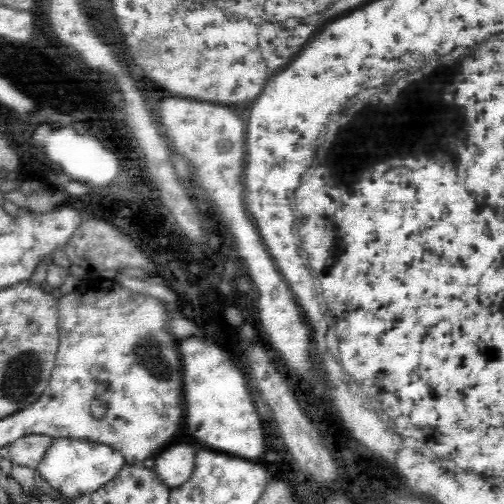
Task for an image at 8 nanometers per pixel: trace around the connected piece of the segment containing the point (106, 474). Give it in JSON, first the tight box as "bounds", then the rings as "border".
{"bounds":[37,437,124,500],"border":[[[62,437],[53,439],[37,470],[55,491],[74,500],[87,493],[96,492],[108,481],[114,480],[124,464],[122,454],[108,444]]]}

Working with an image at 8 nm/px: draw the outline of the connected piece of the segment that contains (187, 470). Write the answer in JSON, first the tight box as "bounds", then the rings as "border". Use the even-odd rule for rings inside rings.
{"bounds":[154,444,197,489],"border":[[[180,444],[180,446],[172,446],[164,454],[160,454],[156,458],[154,469],[161,474],[166,486],[176,489],[190,480],[196,467],[194,464],[196,460],[197,454],[194,454],[194,450],[186,444]]]}

